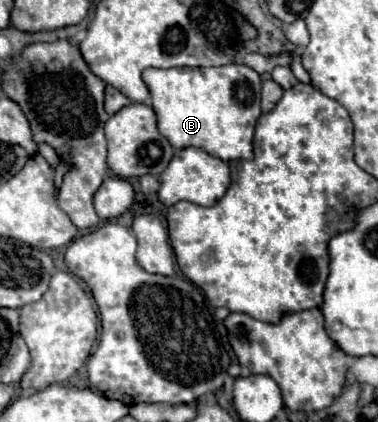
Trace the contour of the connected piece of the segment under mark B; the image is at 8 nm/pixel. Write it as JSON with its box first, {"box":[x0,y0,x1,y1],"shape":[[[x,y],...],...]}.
{"box":[144,65,262,161],"shape":[[[248,65],[220,67],[176,67],[176,69],[146,69],[144,83],[152,95],[160,133],[172,141],[174,149],[198,147],[222,161],[252,159],[254,125],[260,117],[262,79]]]}

